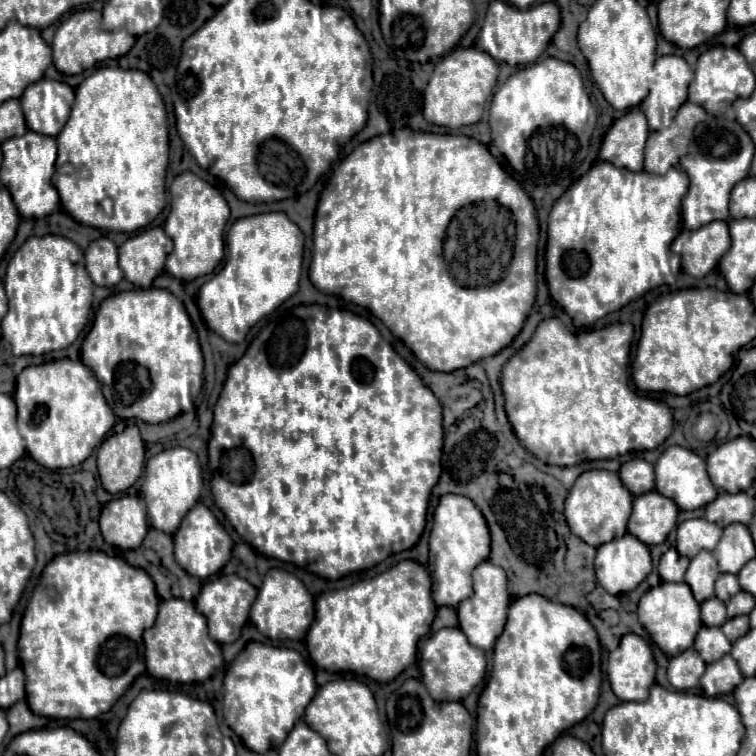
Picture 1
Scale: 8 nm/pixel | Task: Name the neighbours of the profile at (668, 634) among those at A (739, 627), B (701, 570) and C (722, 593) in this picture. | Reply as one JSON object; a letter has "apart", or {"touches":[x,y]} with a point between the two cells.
{"A":"apart","B":{"touches":[691,591]},"C":"apart"}

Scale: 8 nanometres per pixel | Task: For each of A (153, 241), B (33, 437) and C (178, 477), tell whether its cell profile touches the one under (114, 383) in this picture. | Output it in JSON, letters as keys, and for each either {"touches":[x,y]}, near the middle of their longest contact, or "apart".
{"A":{"touches":[143,287]},"B":{"touches":[100,386]},"C":"apart"}

